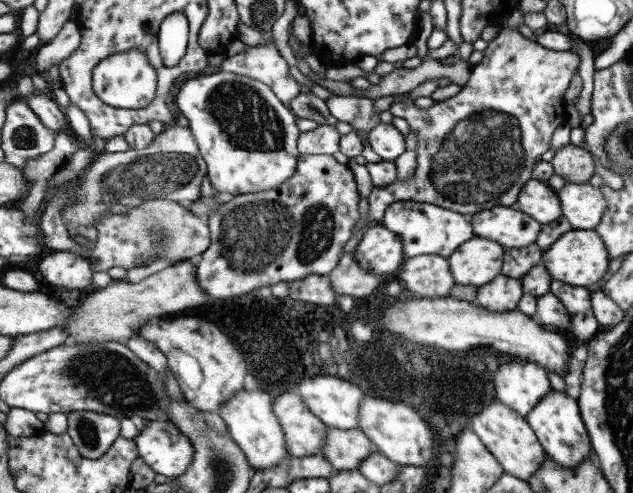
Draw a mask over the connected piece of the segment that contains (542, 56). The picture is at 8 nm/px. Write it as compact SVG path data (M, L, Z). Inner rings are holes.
M501 28L498 35L488 43L487 48L484 50L482 60L474 65L473 72L470 81L463 86L458 95L445 99L443 102L435 102L430 109L422 109L418 107L414 99L402 98L402 100L396 100L389 107L390 113L396 117L401 117L408 121L411 131L416 133L419 144L417 147L418 152L418 167L414 172L414 175L409 180L396 180L393 184L387 185L383 188L374 188L370 194L370 213L364 220L360 219L353 231L354 237L356 233L359 233L363 229L364 224L374 226L381 225L386 214L388 214L399 202L414 201L431 203L446 209L462 212L464 215L477 214L479 211L492 210L498 206L510 207L515 205L518 198L521 195L521 191L524 189L526 183L530 181L530 178L534 177L535 166L540 159L540 155L544 155L546 151L550 151L550 141L552 141L552 135L558 127L562 126L567 121L566 113L566 92L572 88L572 81L574 75L578 73L578 67L580 67L580 57L574 50L560 51L554 48L544 47L539 41L524 37L522 33L517 30L510 30L508 28Z

